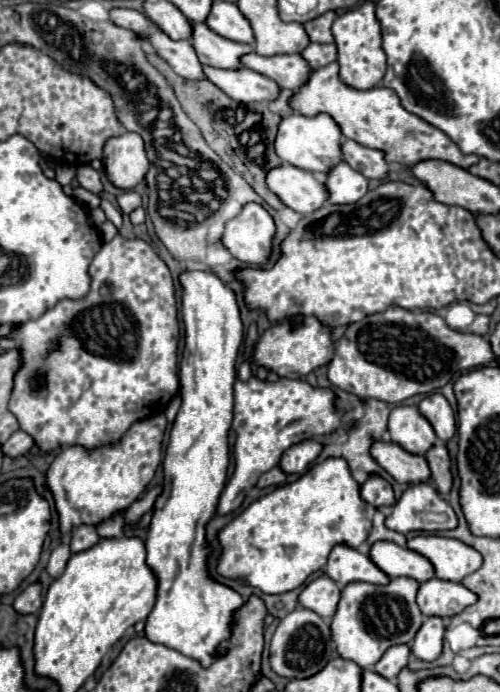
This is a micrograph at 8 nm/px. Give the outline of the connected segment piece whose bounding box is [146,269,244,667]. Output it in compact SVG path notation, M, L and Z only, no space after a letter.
M182 271L180 277L178 277L180 285L182 285L182 321L184 321L184 337L186 337L186 347L184 347L184 355L182 355L182 363L180 363L180 395L182 395L182 407L178 411L178 417L172 425L172 433L170 433L170 443L168 443L168 451L166 451L166 459L164 459L164 491L162 495L156 499L156 505L154 505L154 517L152 517L152 523L150 523L150 531L146 535L146 563L150 565L150 569L154 571L156 579L158 579L158 599L156 599L156 605L152 609L152 613L148 615L146 619L146 637L154 643L162 643L170 649L176 649L180 651L182 655L190 657L190 659L196 659L202 667L210 667L214 663L214 659L220 655L218 647L220 643L228 641L230 635L232 635L232 621L234 621L234 613L244 605L244 599L232 591L230 587L226 585L220 585L216 581L212 581L208 577L208 571L206 571L206 553L208 553L208 547L206 547L206 523L212 519L212 515L216 513L216 505L218 505L218 497L224 489L224 483L226 483L226 469L228 469L228 431L230 431L230 423L232 423L232 407L234 407L234 391L232 391L232 385L236 381L236 355L238 355L238 347L242 343L242 319L240 319L240 309L238 309L238 303L236 303L236 295L234 291L218 279L218 275L214 275L212 271Z

